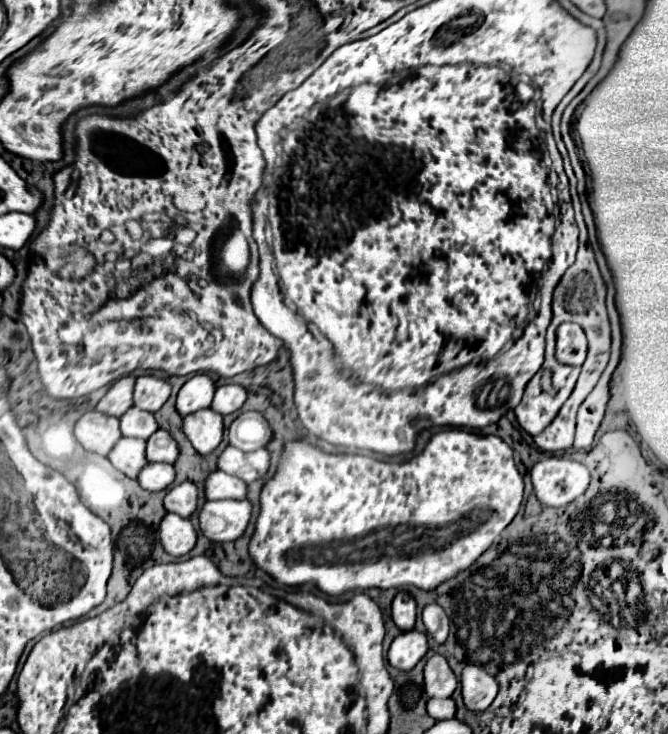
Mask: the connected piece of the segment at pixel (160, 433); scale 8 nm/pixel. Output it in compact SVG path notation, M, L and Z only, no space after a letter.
M158 429L150 439L146 441L146 459L148 461L162 461L162 463L174 463L178 457L178 447L168 431Z

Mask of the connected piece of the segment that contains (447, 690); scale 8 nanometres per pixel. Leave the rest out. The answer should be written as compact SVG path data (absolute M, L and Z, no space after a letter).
M434 655L426 661L424 681L426 681L426 693L438 699L452 697L452 693L458 687L458 679L442 655Z

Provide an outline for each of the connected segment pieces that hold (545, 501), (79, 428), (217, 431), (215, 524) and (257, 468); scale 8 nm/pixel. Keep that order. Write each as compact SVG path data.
M548 457L548 459L542 459L538 461L534 467L532 467L532 482L530 477L530 469L521 469L523 471L524 479L524 502L522 509L525 507L526 500L530 495L536 493L536 497L540 499L540 503L544 507L566 507L568 503L576 501L580 495L586 493L588 485L590 485L590 471L578 463L578 461L572 461L572 459L562 459L562 457Z
M98 411L84 413L76 423L76 439L82 443L86 451L108 455L116 445L118 437L118 417L110 417Z
M200 409L182 417L182 431L192 443L192 447L206 455L218 447L222 441L222 415L214 413L212 409Z
M246 499L240 501L206 501L198 513L202 533L214 543L236 541L248 521L252 507Z
M226 447L220 457L218 457L218 469L234 475L246 483L252 483L254 479L262 477L268 471L270 465L270 455L266 449L258 449L252 453L238 451L234 447Z

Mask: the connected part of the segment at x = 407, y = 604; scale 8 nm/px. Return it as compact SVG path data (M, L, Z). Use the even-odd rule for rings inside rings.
M398 593L392 601L392 619L400 631L414 631L416 625L416 601L408 593Z

